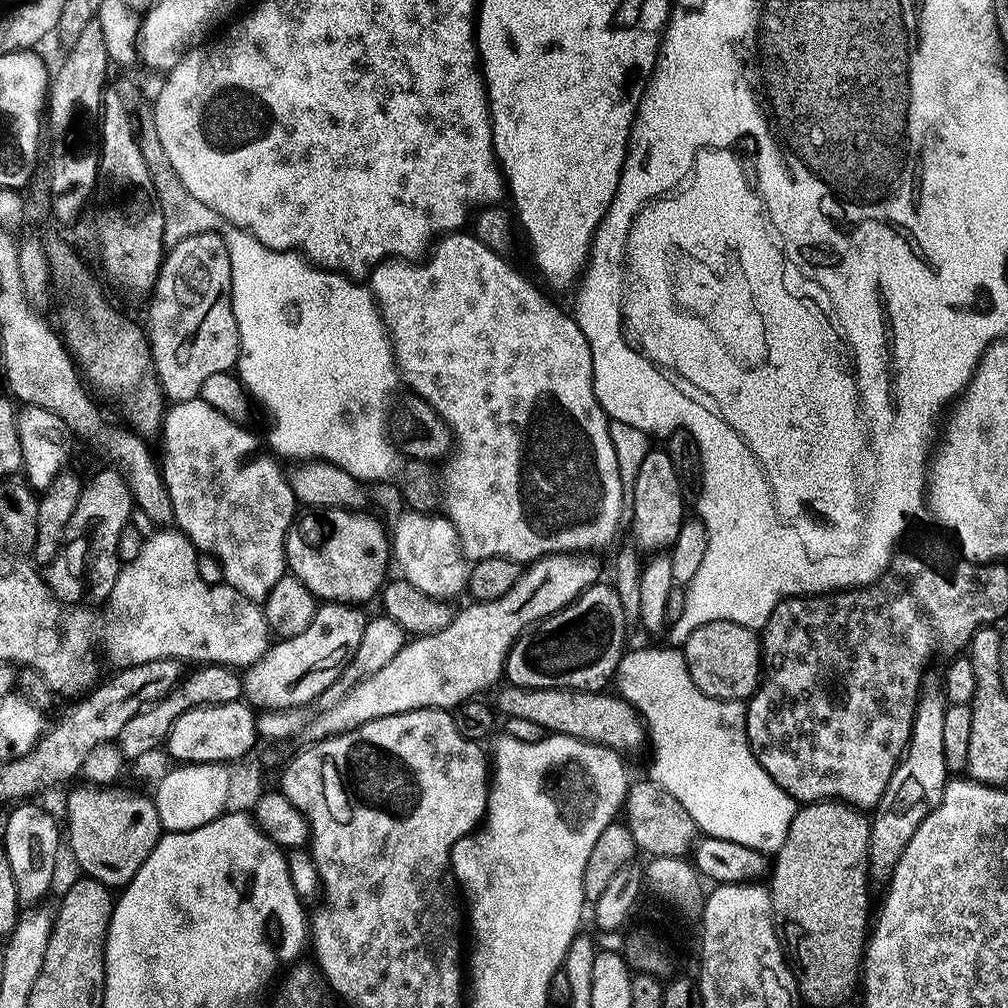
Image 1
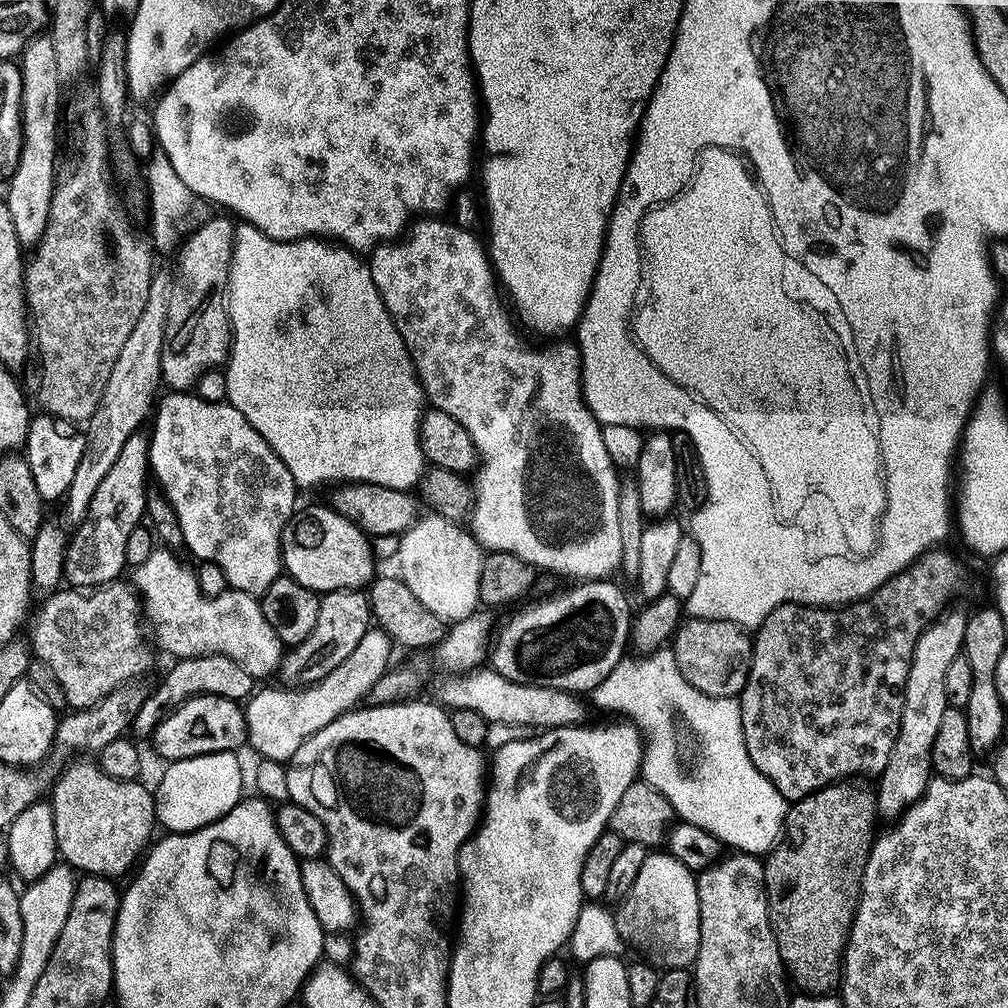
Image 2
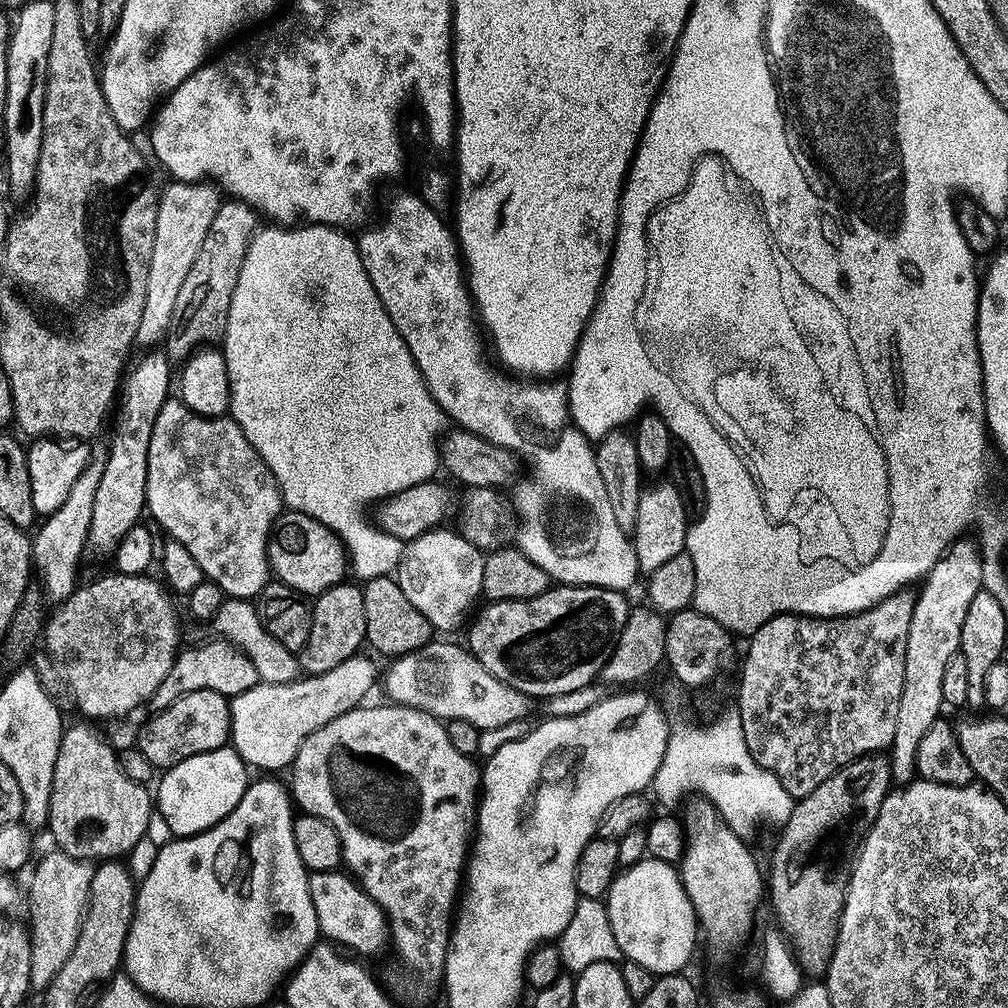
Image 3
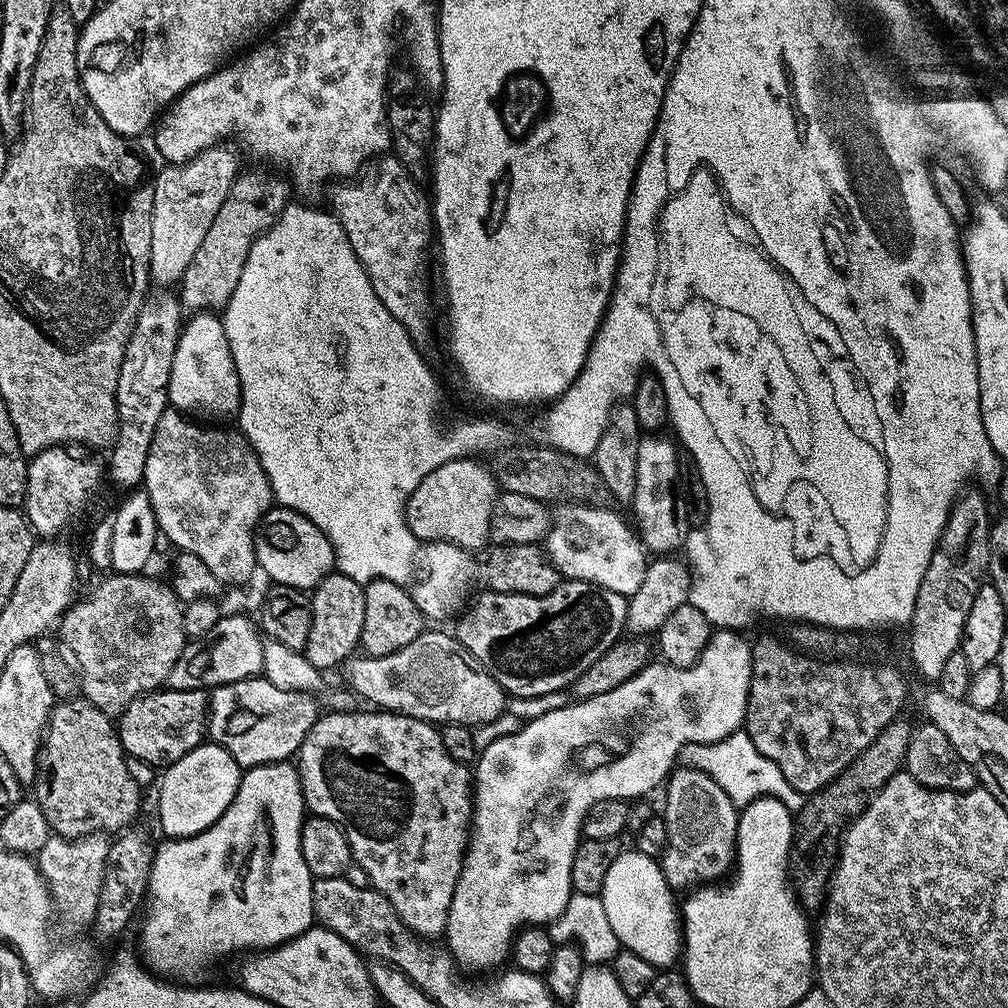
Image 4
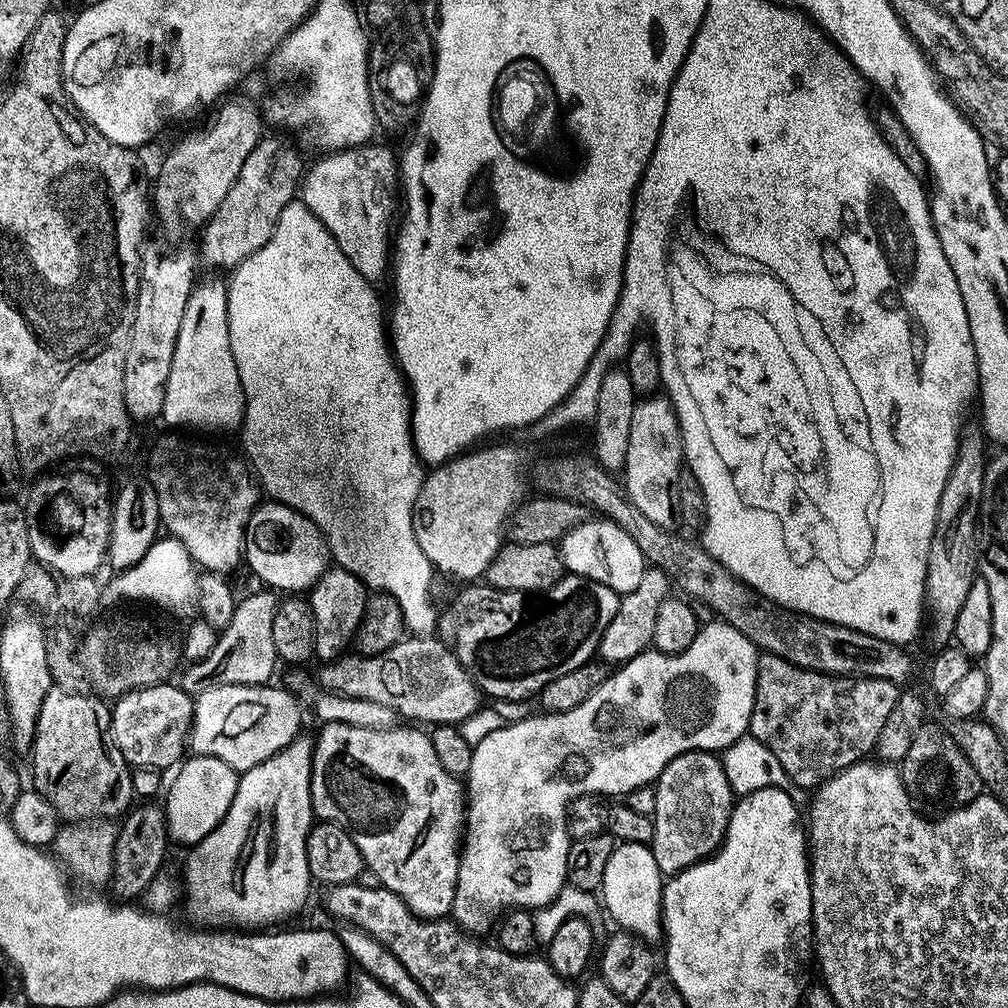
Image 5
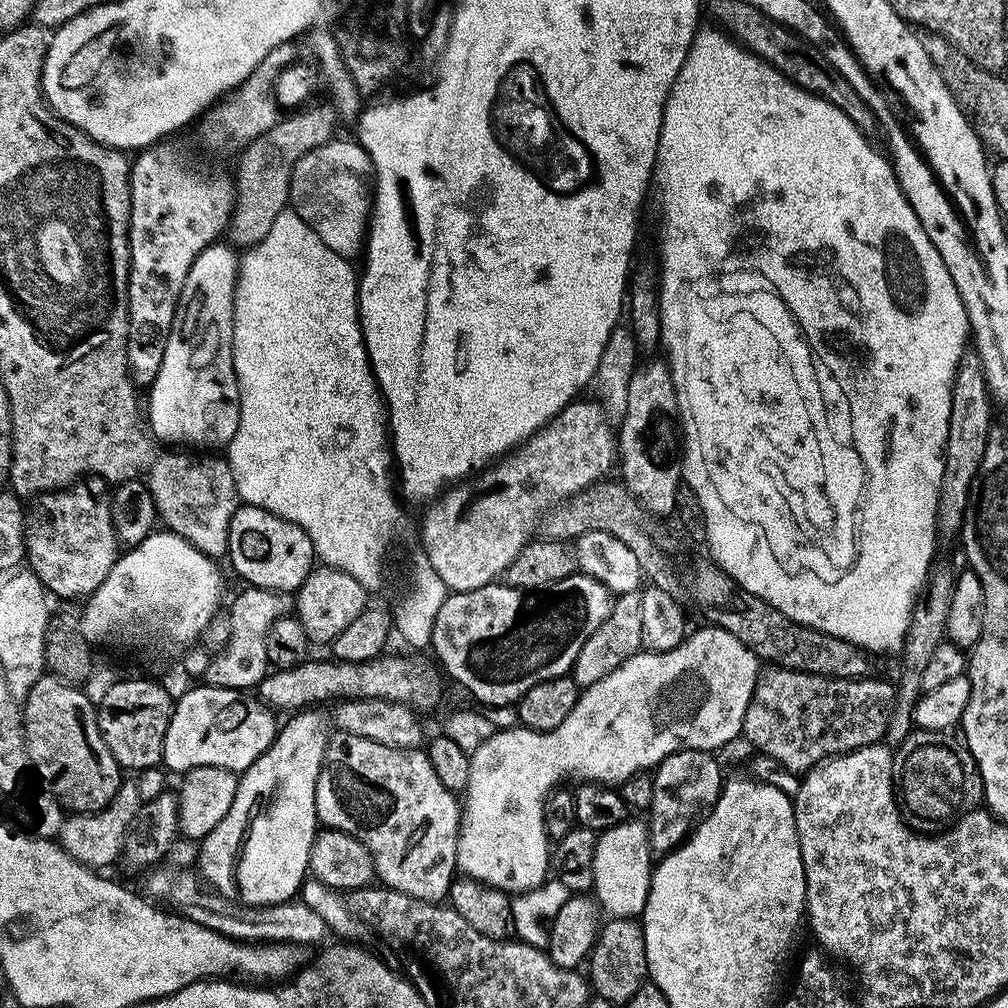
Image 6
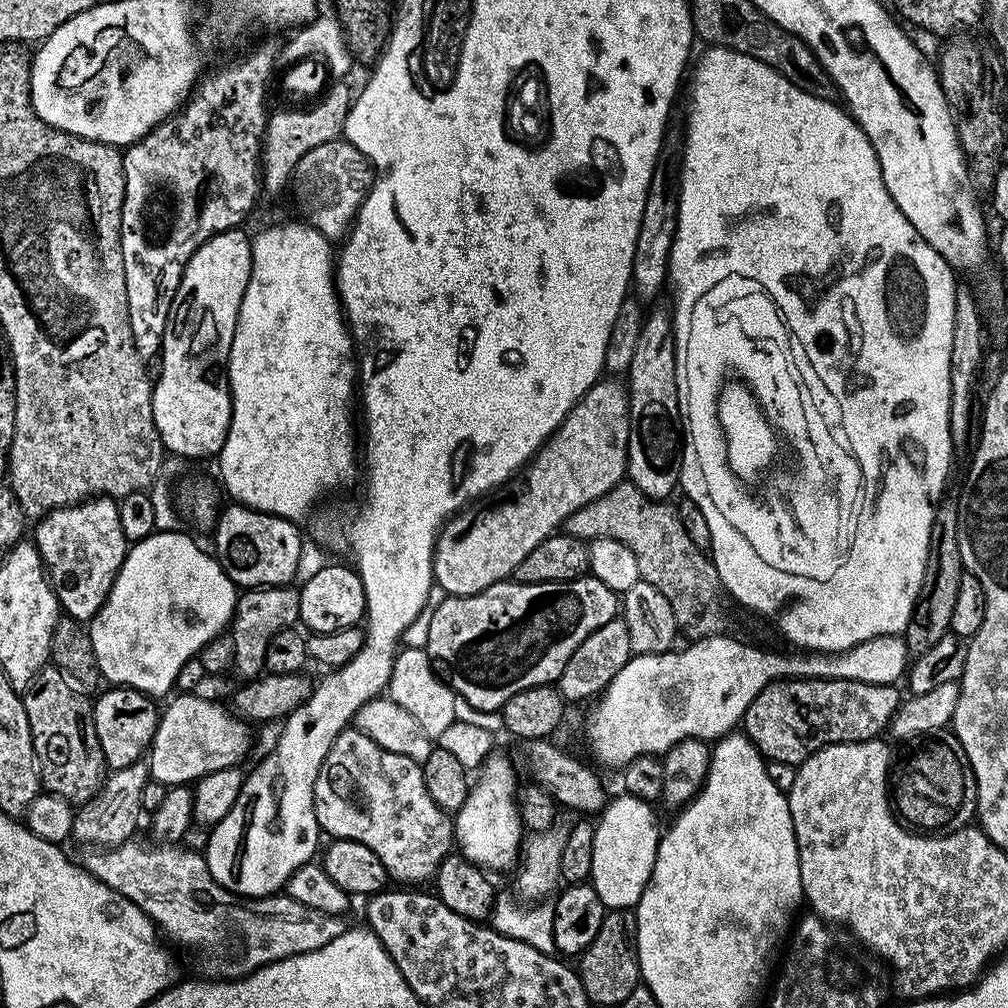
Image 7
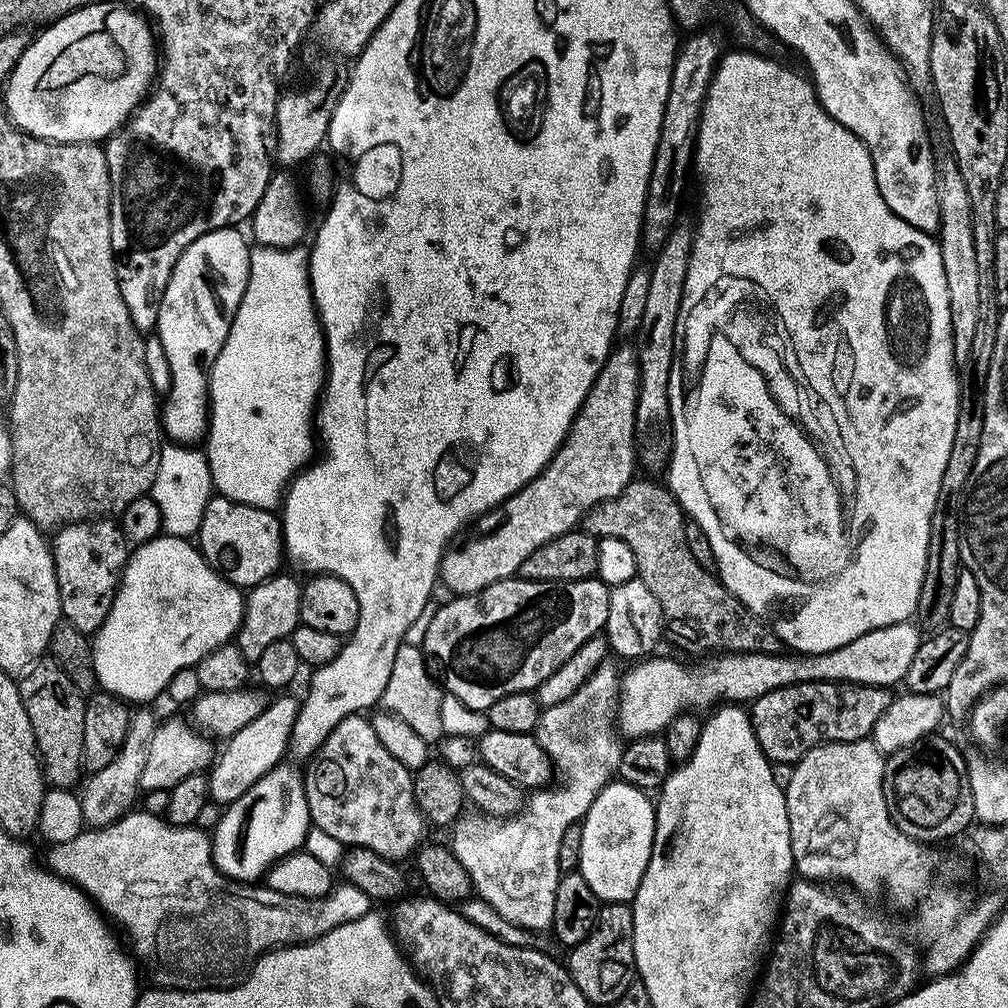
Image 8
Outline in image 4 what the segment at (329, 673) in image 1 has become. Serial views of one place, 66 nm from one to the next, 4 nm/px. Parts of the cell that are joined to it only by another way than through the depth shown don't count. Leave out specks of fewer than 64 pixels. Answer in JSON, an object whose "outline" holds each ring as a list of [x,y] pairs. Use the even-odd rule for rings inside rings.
{"outline":[[[336,570],[325,576],[316,585],[310,599],[312,621],[310,622],[310,638],[306,638],[306,646],[303,651],[304,656],[315,668],[321,670],[339,669],[344,661],[360,648],[362,618],[366,614],[364,585]]]}

